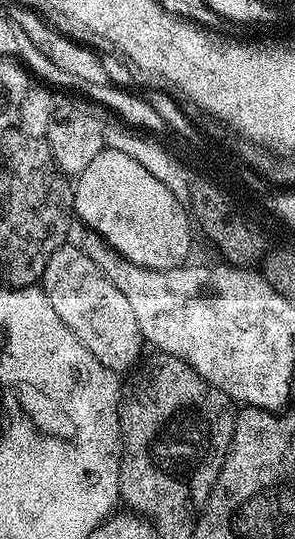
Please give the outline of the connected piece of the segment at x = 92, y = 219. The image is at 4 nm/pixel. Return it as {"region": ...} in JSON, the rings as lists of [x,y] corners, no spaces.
{"region":[[[102,149],[76,176],[73,208],[84,226],[98,233],[126,261],[149,270],[184,264],[189,255],[190,216],[173,196],[172,186],[159,181],[127,153]]]}

